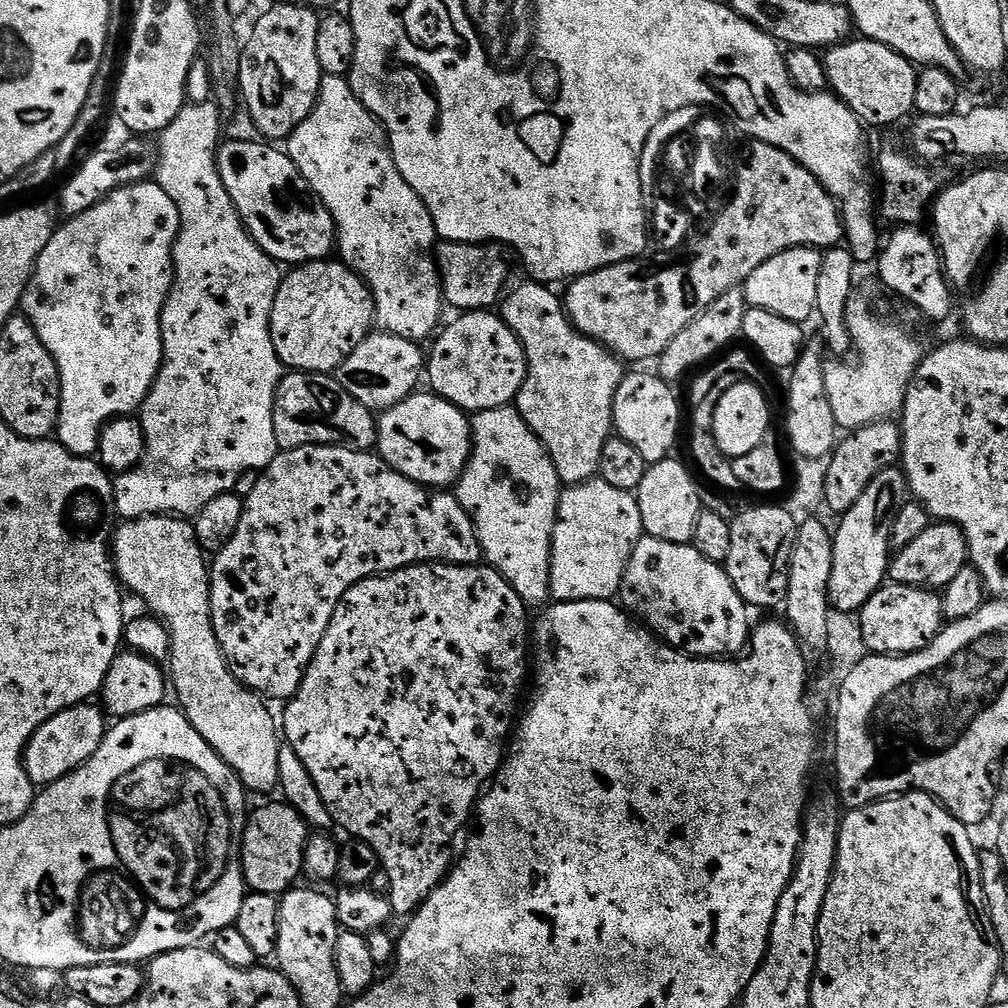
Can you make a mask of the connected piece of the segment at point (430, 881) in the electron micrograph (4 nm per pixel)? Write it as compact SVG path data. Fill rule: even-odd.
M429 562L369 576L367 580L350 586L340 599L338 610L306 670L300 689L287 701L284 720L282 716L282 736L287 747L292 748L294 754L302 758L302 766L310 770L310 778L314 778L314 786L318 786L318 794L322 794L322 802L326 802L333 821L341 824L349 832L349 837L374 846L380 867L390 878L392 889L387 898L397 917L411 917L448 875L454 864L454 855L448 847L459 834L460 827L467 820L469 823L486 785L499 773L506 759L504 743L507 740L509 743L517 719L516 703L520 700L524 679L530 676L530 616L528 620L527 611L524 599L512 589L506 577L491 566Z

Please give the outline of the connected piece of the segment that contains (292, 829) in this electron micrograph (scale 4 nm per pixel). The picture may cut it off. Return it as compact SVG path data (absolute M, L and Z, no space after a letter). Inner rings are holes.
M287 802L264 804L244 828L244 845L239 845L244 865L244 883L253 892L279 897L301 879L304 870L304 845L310 835L309 825Z

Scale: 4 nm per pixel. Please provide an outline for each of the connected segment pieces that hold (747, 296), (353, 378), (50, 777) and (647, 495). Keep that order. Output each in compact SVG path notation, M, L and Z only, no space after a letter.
M791 248L758 266L754 274L742 285L744 303L748 308L770 310L782 318L803 325L804 320L813 319L818 298L818 274L822 256L814 248Z
M376 330L358 345L354 354L346 358L346 362L340 364L334 375L337 382L355 400L362 402L362 406L373 410L387 410L421 387L422 373L426 368L426 352L420 348L423 347L417 341Z
M85 702L62 710L33 734L24 749L24 769L33 784L47 786L58 782L63 776L71 774L75 768L82 767L96 753L98 746L104 741L106 716L94 705L95 703Z
M676 459L660 460L651 465L634 495L638 502L638 510L642 514L642 526L647 535L662 542L691 544L694 538L694 526L698 526L698 514L702 511L699 498L702 488L699 483L696 484L697 477L693 469L687 463L684 465L682 461Z

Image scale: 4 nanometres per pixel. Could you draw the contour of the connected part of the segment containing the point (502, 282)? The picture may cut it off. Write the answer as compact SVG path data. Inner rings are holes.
M445 240L437 243L434 249L438 257L439 267L442 269L442 300L445 305L457 308L457 313L483 312L492 310L499 305L506 289L509 287L508 281L508 260L504 257L505 249L501 245L493 242L491 244L463 244L453 240Z

